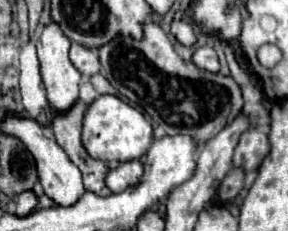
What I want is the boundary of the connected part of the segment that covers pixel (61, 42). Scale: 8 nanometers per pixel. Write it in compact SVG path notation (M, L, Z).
M50 22L44 26L36 50L50 106L56 112L66 112L78 100L80 82L80 72L68 58L70 40L56 22Z

